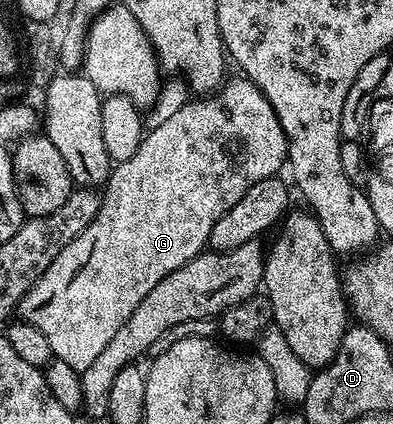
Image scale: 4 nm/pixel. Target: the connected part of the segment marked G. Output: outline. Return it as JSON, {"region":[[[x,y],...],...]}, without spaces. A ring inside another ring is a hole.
{"region":[[[244,77],[236,78],[230,78],[220,90],[208,97],[197,97],[194,98],[194,103],[183,104],[178,111],[171,112],[158,127],[150,126],[146,130],[145,138],[142,139],[135,157],[127,157],[127,161],[116,164],[109,172],[109,182],[103,188],[101,209],[91,221],[91,225],[87,225],[87,229],[83,229],[83,233],[79,233],[79,237],[75,237],[75,241],[71,241],[71,245],[67,245],[63,253],[59,253],[59,257],[51,261],[47,273],[43,273],[43,277],[39,277],[35,286],[19,301],[16,314],[22,321],[35,325],[35,329],[43,332],[43,337],[47,337],[47,342],[51,345],[54,359],[67,361],[67,365],[71,365],[71,369],[75,369],[78,373],[85,371],[87,365],[91,365],[91,361],[95,361],[95,357],[99,357],[99,353],[107,349],[107,341],[111,341],[111,337],[119,333],[119,329],[129,320],[131,313],[135,313],[139,301],[143,301],[143,297],[147,297],[147,293],[151,293],[151,289],[155,289],[155,285],[159,285],[159,281],[163,281],[167,273],[175,273],[179,265],[191,261],[206,250],[211,229],[215,229],[215,221],[219,221],[219,217],[223,217],[223,213],[227,213],[231,205],[236,205],[243,197],[243,193],[247,193],[247,189],[255,185],[255,181],[272,179],[280,172],[277,171],[280,167],[286,166],[289,158],[287,137],[283,133],[271,101],[251,80]]]}

